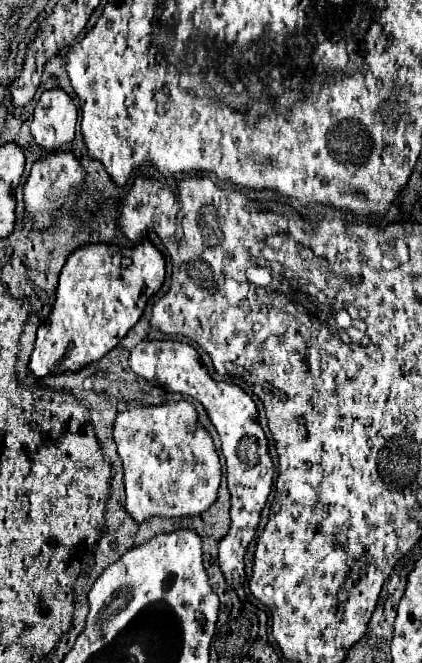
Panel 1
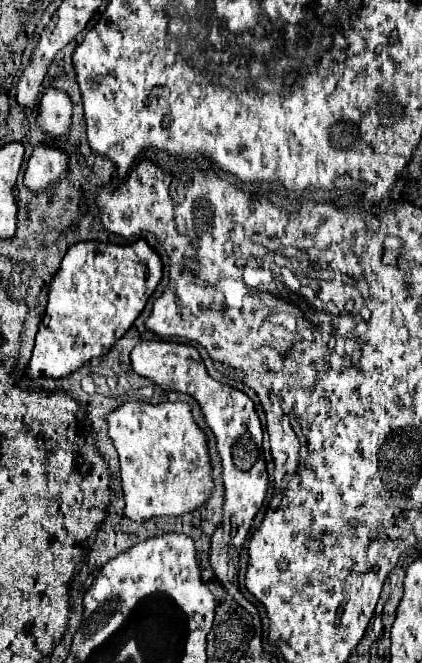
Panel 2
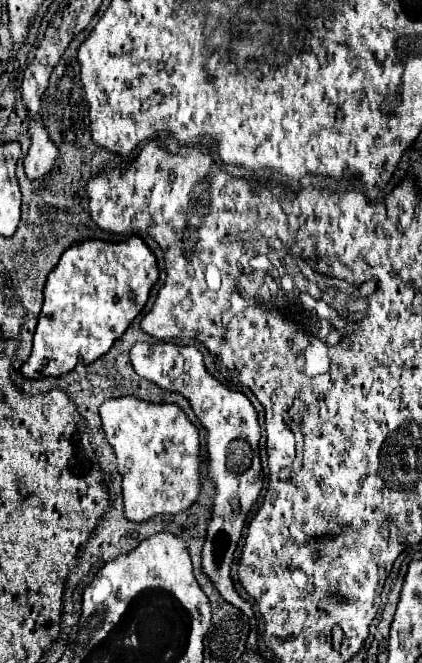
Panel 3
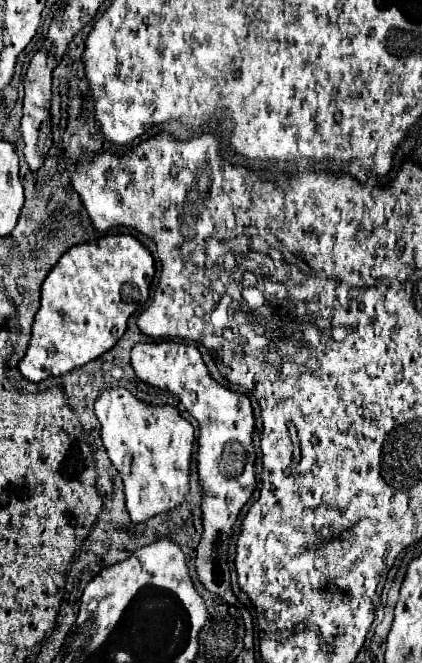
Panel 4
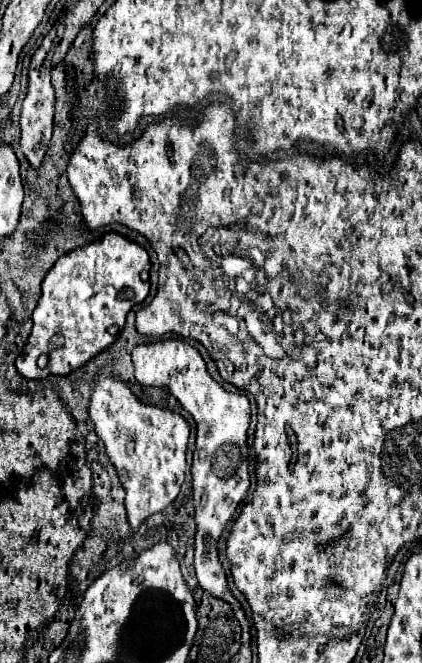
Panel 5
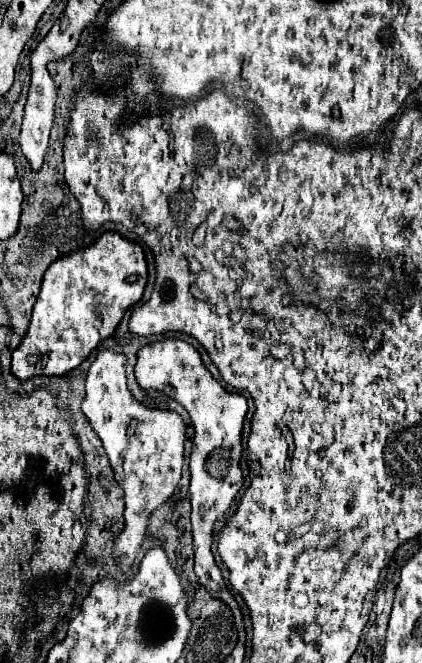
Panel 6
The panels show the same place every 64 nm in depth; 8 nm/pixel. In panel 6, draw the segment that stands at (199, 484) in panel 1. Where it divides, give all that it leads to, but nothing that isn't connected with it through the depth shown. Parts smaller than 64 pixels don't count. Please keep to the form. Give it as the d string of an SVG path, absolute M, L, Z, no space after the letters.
M116 346L98 352L86 374L86 396L82 400L82 412L86 414L94 432L100 436L114 470L114 478L126 496L124 530L114 540L112 556L116 566L122 572L128 572L136 560L140 544L144 542L150 514L172 496L180 482L186 436L184 422L176 412L150 410L132 398L126 388L124 364L126 356L116 354Z

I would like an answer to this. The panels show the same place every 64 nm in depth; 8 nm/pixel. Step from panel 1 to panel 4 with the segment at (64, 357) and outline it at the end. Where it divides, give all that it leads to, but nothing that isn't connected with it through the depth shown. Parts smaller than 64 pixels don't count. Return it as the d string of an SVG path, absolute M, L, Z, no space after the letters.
M104 236L88 244L72 246L58 264L50 270L42 284L42 304L34 316L32 338L24 358L18 364L20 374L26 380L40 382L46 376L68 374L78 366L96 360L100 354L110 350L126 332L126 322L148 300L150 282L154 276L152 254L134 236Z

